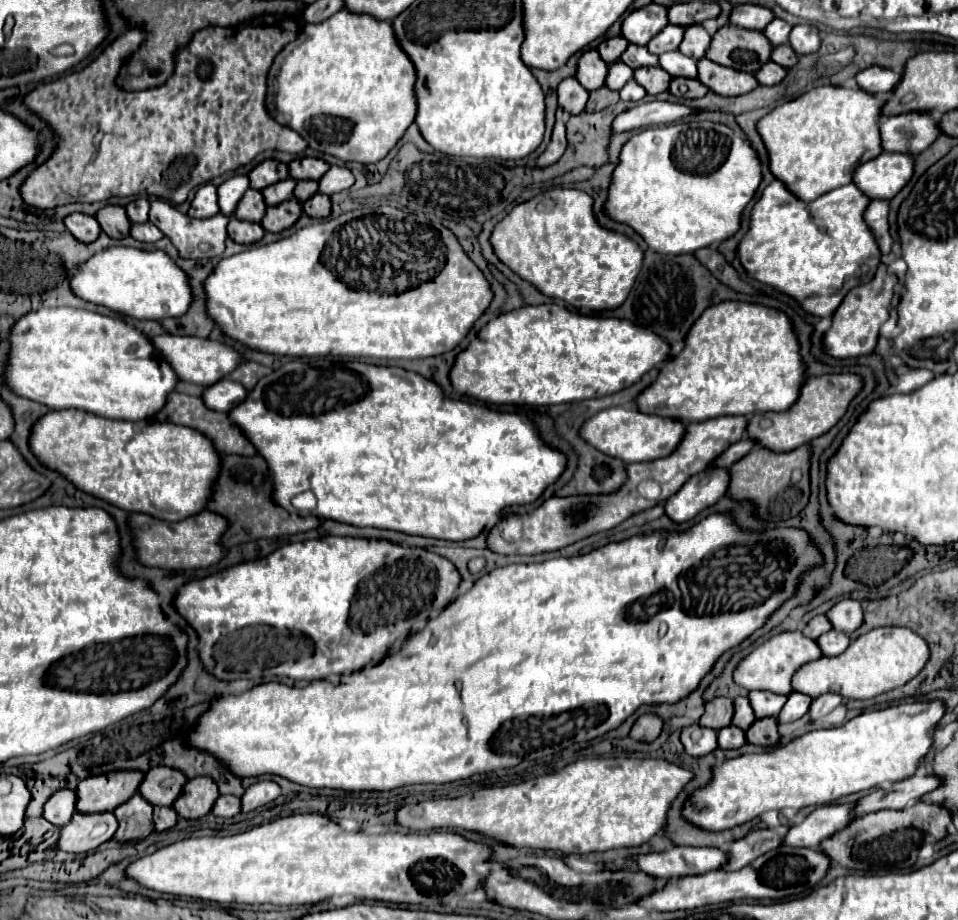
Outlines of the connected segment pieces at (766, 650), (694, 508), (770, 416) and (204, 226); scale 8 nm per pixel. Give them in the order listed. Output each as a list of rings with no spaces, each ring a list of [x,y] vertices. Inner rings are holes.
[[[780,632],[768,638],[764,644],[754,648],[746,658],[738,662],[734,668],[734,682],[748,690],[772,690],[776,694],[790,694],[792,692],[792,674],[804,664],[814,658],[820,658],[822,650],[818,650],[814,640],[804,638],[802,632]]]
[[[708,468],[692,476],[670,500],[666,500],[666,514],[676,524],[696,518],[704,508],[710,508],[728,490],[728,470]]]
[[[828,374],[818,378],[804,380],[800,388],[800,396],[792,408],[786,412],[764,412],[754,414],[748,420],[746,436],[756,444],[772,450],[772,452],[790,452],[798,446],[808,444],[812,438],[828,432],[846,412],[850,400],[860,392],[862,380],[854,374]]]
[[[154,200],[150,204],[150,222],[166,236],[170,238],[170,242],[176,246],[178,254],[182,258],[212,258],[212,256],[220,256],[224,252],[224,240],[226,240],[226,226],[228,226],[228,216],[224,214],[216,214],[212,218],[204,218],[204,220],[196,220],[190,218],[182,212],[178,212],[170,202],[164,200]]]

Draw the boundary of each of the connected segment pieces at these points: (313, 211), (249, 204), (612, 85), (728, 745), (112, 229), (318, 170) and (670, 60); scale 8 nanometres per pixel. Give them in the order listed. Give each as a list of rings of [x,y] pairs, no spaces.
[[[316,192],[308,202],[304,202],[304,212],[310,218],[328,218],[330,216],[330,198],[326,194]]]
[[[252,188],[244,194],[244,198],[238,202],[236,212],[234,212],[234,216],[238,220],[248,220],[248,222],[260,222],[264,218],[264,214],[266,214],[264,196],[262,196],[262,192],[252,190]]]
[[[614,62],[608,70],[606,86],[610,90],[620,90],[620,86],[624,86],[624,82],[628,82],[630,78],[632,78],[632,68],[626,66],[624,62]]]
[[[726,726],[722,730],[718,730],[718,746],[724,750],[734,750],[740,748],[746,742],[746,736],[740,728],[736,726]]]
[[[104,206],[98,214],[96,220],[100,222],[102,230],[108,236],[114,238],[126,238],[130,234],[130,220],[126,216],[126,210],[122,206]]]
[[[296,158],[288,164],[288,172],[294,180],[320,180],[328,168],[330,164],[320,158]]]
[[[666,52],[660,54],[660,66],[670,74],[670,76],[684,76],[684,78],[696,78],[696,60],[676,52]]]

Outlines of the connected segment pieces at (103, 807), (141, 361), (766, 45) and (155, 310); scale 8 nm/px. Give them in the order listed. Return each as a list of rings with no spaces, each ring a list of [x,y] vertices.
[[[112,772],[86,778],[76,788],[76,810],[80,814],[112,812],[136,794],[142,778],[140,772]]]
[[[40,308],[36,312],[28,312],[24,314],[20,320],[14,322],[14,326],[10,328],[10,350],[8,350],[8,362],[6,362],[6,370],[4,370],[4,382],[6,386],[16,394],[22,396],[26,394],[28,400],[34,400],[38,404],[48,406],[50,410],[84,410],[84,412],[92,412],[96,416],[102,418],[112,418],[112,420],[144,420],[154,416],[166,402],[166,396],[174,390],[176,386],[176,374],[172,374],[170,366],[164,364],[164,360],[154,352],[152,344],[148,342],[148,338],[138,332],[136,328],[128,326],[126,322],[122,322],[120,318],[108,318],[108,316],[100,316],[88,310],[72,310],[72,308]]]
[[[726,24],[712,36],[706,58],[720,66],[754,74],[770,60],[770,52],[772,46],[762,32]]]
[[[106,248],[86,262],[82,262],[70,280],[72,292],[92,304],[106,306],[122,316],[136,320],[162,320],[168,316],[182,316],[192,294],[188,288],[188,276],[168,258],[166,252],[144,252],[138,248]]]

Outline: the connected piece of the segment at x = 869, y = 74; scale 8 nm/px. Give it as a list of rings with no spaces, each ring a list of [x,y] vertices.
[[[866,68],[856,74],[856,84],[860,90],[876,96],[888,96],[892,92],[892,86],[896,86],[896,80],[900,82],[900,74],[886,70],[886,68]]]

